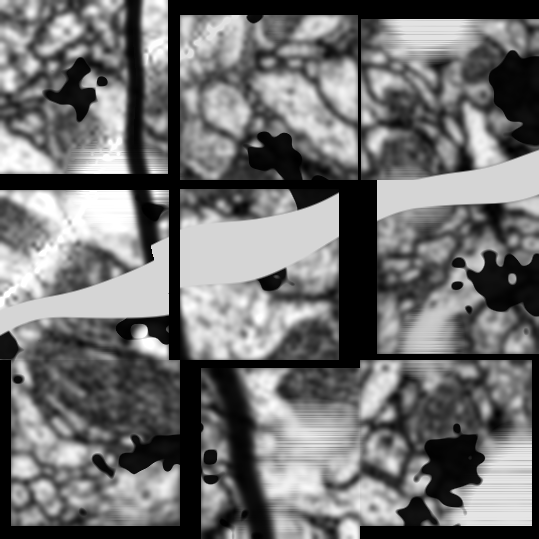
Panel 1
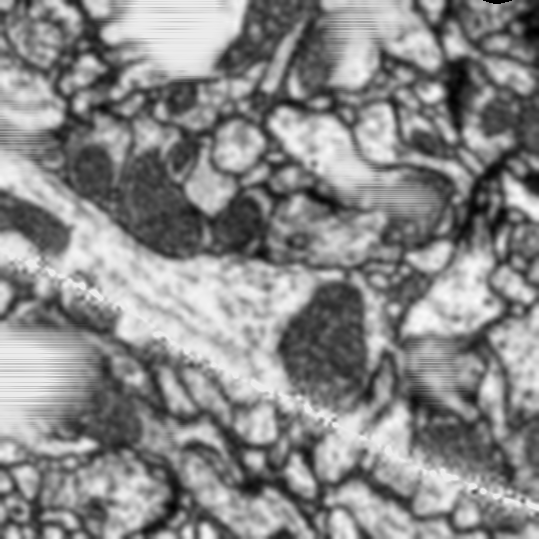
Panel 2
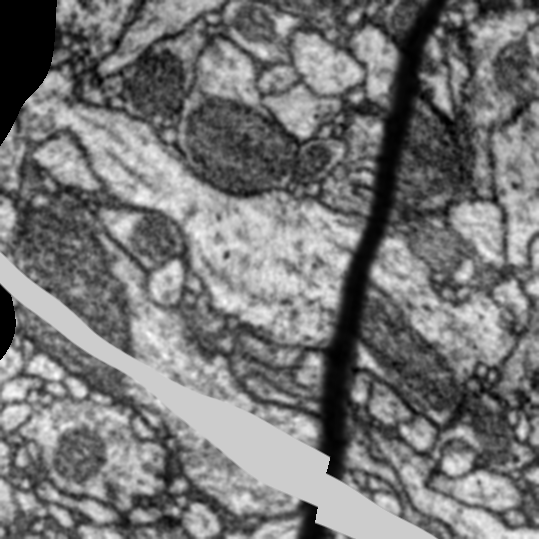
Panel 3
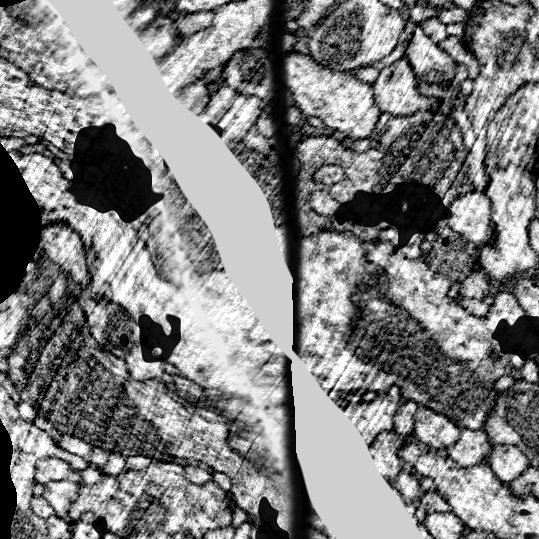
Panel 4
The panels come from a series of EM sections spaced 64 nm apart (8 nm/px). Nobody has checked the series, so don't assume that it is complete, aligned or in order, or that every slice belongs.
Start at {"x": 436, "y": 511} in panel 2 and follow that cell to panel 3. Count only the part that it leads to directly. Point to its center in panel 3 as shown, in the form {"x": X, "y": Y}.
{"x": 420, "y": 436}

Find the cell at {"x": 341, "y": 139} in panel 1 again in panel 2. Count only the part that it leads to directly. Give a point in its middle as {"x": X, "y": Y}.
{"x": 322, "y": 143}

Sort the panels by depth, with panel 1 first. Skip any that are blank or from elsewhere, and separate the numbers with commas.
1, 2, 4, 3

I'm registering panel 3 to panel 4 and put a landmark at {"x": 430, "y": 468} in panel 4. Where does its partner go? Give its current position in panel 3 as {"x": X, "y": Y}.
{"x": 381, "y": 447}

